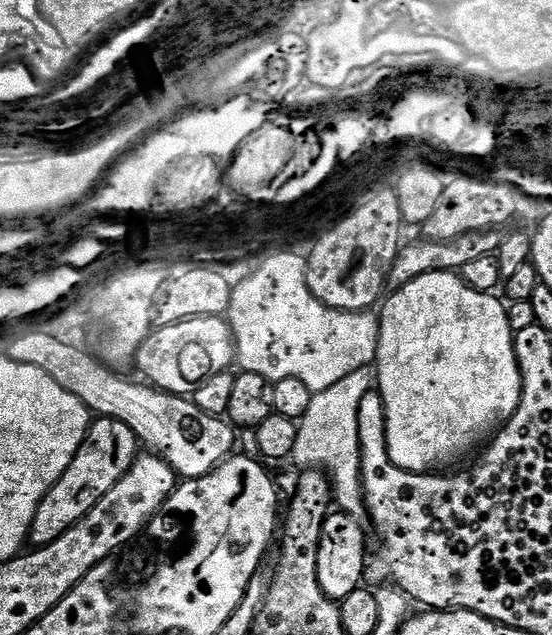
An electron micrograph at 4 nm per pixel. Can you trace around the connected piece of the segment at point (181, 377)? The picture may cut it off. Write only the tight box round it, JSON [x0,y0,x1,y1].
[135,316,234,395]

